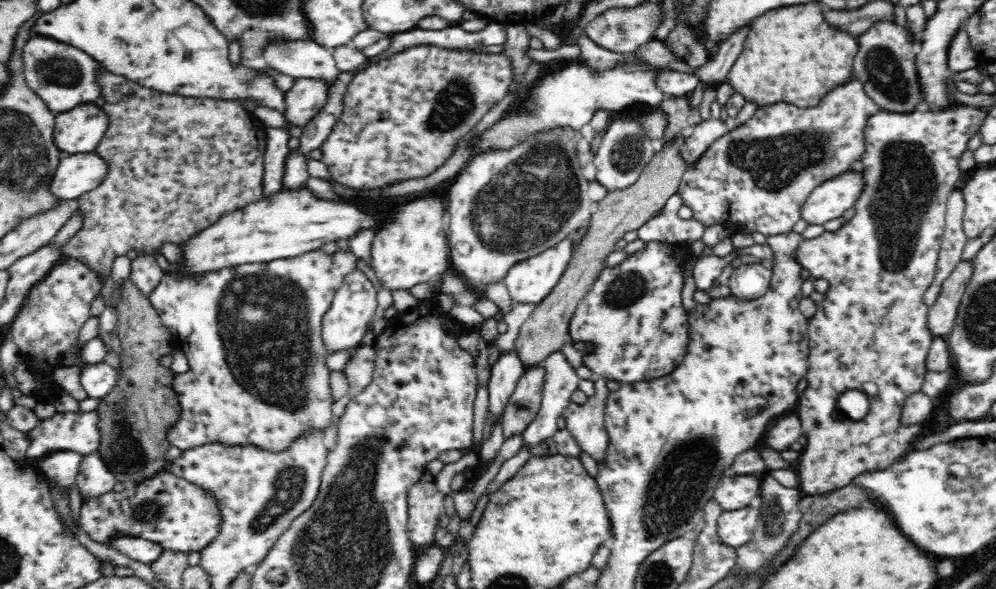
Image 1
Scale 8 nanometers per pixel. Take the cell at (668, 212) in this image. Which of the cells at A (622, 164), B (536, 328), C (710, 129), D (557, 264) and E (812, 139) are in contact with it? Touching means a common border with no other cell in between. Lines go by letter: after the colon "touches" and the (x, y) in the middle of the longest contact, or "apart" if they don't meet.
A: apart
B: touches (666, 201)
C: apart
D: apart
E: touches (698, 221)

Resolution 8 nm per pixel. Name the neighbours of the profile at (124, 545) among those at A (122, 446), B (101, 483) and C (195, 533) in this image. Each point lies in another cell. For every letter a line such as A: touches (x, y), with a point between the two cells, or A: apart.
A: apart
B: apart
C: touches (134, 535)

